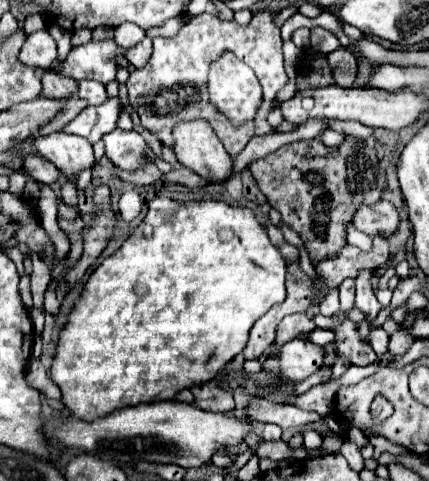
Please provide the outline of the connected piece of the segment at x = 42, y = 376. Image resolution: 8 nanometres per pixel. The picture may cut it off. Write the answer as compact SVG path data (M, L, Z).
M32 358L32 360L28 362L28 368L26 368L26 382L28 382L34 390L46 394L48 398L60 398L58 386L54 386L54 384L48 380L46 368L44 368L44 366L40 364L40 360L36 360L36 358Z

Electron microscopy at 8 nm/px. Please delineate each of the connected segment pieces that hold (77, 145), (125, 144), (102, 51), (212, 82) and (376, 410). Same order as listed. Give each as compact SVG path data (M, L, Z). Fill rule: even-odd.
M54 132L44 138L36 138L36 150L48 162L52 162L66 178L76 178L82 170L94 166L94 152L88 140Z
M114 128L102 140L106 144L106 156L112 160L116 168L138 170L146 166L148 156L144 152L148 150L148 146L136 130Z
M114 40L88 42L70 50L64 62L52 64L52 70L60 76L74 80L96 80L108 84L116 78L116 56L124 54L124 48L116 46Z
M230 52L220 56L220 60L212 64L210 76L208 76L208 90L210 90L212 104L216 104L216 108L224 112L224 116L228 116L236 126L252 120L252 116L256 116L260 108L260 86L258 86L256 74Z
M378 396L378 398L372 402L372 406L370 406L370 414L372 414L372 420L374 420L376 424L382 424L382 422L392 414L392 406L388 406L386 400Z

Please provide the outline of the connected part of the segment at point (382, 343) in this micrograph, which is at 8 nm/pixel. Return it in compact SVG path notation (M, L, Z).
M374 328L370 332L370 344L376 354L386 354L388 352L388 334L382 328Z

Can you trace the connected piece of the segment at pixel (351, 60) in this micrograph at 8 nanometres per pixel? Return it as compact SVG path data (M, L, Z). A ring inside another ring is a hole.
M338 48L336 52L328 54L328 60L332 62L336 84L350 88L356 80L356 70L358 70L356 58L352 56L352 52L348 48Z

